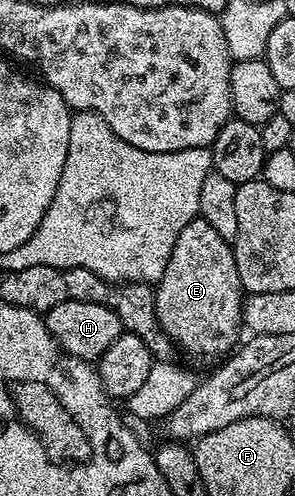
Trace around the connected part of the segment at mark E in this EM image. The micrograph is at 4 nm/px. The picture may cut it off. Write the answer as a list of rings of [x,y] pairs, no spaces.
[[[201,217],[188,221],[188,225],[184,225],[184,230],[180,232],[180,237],[176,237],[176,245],[172,249],[172,257],[168,261],[168,265],[164,269],[162,278],[158,280],[154,287],[154,304],[156,305],[156,317],[160,321],[160,325],[164,329],[164,333],[173,341],[179,348],[182,354],[187,355],[192,362],[198,367],[206,367],[205,369],[213,368],[215,365],[221,364],[239,346],[240,338],[238,339],[238,327],[243,326],[242,322],[242,304],[244,302],[244,292],[242,282],[240,281],[240,273],[236,269],[236,257],[231,244],[224,241],[224,237],[220,237],[220,233],[216,233],[216,229],[212,229],[212,225],[208,225],[208,221],[204,221]]]

